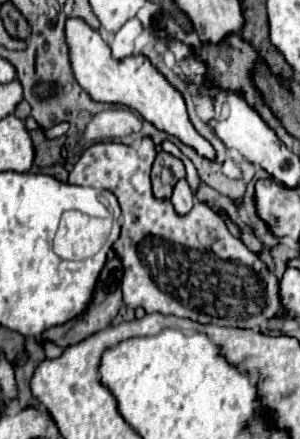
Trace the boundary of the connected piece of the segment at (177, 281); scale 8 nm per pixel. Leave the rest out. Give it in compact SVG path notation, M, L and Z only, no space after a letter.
M151 138L127 146L117 142L99 142L89 146L75 168L69 172L69 182L79 186L93 186L97 190L109 190L117 196L121 206L121 234L113 244L115 254L123 262L123 304L129 308L143 308L147 314L161 312L179 318L189 318L201 324L255 328L257 316L275 318L281 316L283 304L279 298L279 280L275 274L253 254L243 242L239 242L225 226L225 222L203 202L195 200L193 210L187 216L179 216L169 200L155 200L151 192L151 164L155 160L155 144Z

